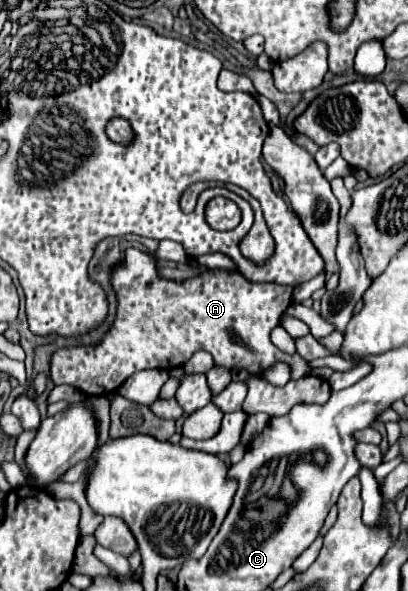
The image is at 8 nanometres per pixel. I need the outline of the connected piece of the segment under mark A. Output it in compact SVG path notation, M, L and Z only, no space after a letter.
M168 239L158 243L154 254L126 249L124 263L112 273L112 285L118 295L116 321L100 345L60 349L52 355L50 377L56 385L66 383L86 395L104 395L116 391L136 371L170 371L184 365L196 351L208 351L216 367L242 367L248 373L262 375L272 363L286 361L292 367L292 379L308 375L310 367L300 355L286 355L270 341L270 331L290 305L290 285L254 283L230 271L204 271L184 283L176 283L160 277L158 259L188 263L182 245Z

